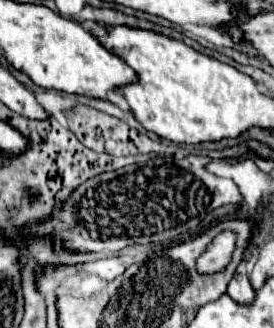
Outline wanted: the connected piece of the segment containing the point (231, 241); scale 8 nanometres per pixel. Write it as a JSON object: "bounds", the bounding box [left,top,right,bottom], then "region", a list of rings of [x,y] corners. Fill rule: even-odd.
{"bounds":[196,230,236,276],"region":[[[222,230],[206,246],[206,250],[198,256],[198,260],[196,260],[198,274],[208,274],[210,276],[210,274],[216,274],[216,272],[224,272],[226,266],[230,264],[234,248],[236,248],[236,232]]]}

